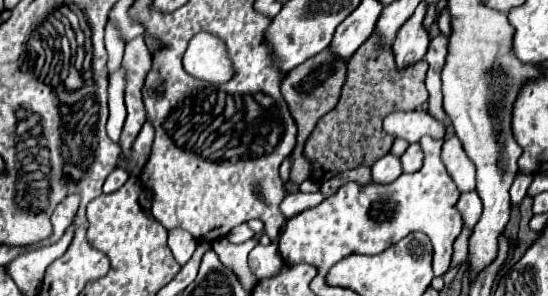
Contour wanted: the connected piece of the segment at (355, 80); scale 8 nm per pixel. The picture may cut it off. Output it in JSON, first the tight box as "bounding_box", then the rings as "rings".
{"bounding_box":[304,34,428,184],"rings":[[[372,34],[348,60],[346,82],[336,108],[318,120],[316,128],[306,140],[304,154],[312,166],[310,180],[322,184],[334,178],[334,174],[358,166],[372,166],[378,158],[386,156],[390,150],[388,140],[392,144],[394,138],[388,138],[388,134],[382,130],[382,120],[398,110],[416,110],[428,100],[428,92],[424,88],[426,70],[426,62],[420,60],[398,72],[392,50],[380,48],[378,36]]]}

